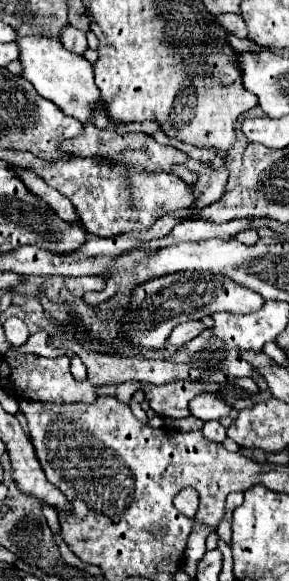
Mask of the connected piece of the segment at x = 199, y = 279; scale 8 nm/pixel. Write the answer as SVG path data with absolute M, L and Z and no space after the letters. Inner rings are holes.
M173 273L169 277L159 277L153 281L147 281L145 285L139 285L133 295L129 297L125 317L121 321L121 333L119 337L133 345L143 349L161 349L179 323L201 319L203 315L213 313L253 313L261 309L263 297L259 293L253 293L251 289L245 289L237 285L235 281L229 281L227 277L215 275L215 273Z

